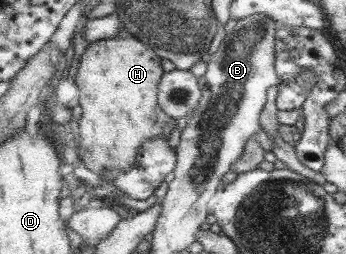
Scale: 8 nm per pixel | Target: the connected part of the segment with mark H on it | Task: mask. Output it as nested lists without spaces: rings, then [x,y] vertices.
[[[122,27],[114,37],[91,43],[82,56],[75,82],[80,91],[79,105],[85,109],[82,111],[85,115],[79,121],[80,144],[77,150],[87,169],[98,177],[103,179],[111,170],[129,170],[136,165],[137,155],[140,155],[141,146],[145,142],[157,136],[167,139],[176,127],[177,121],[165,115],[157,101],[163,73],[160,61],[160,57],[147,44],[140,43]]]

